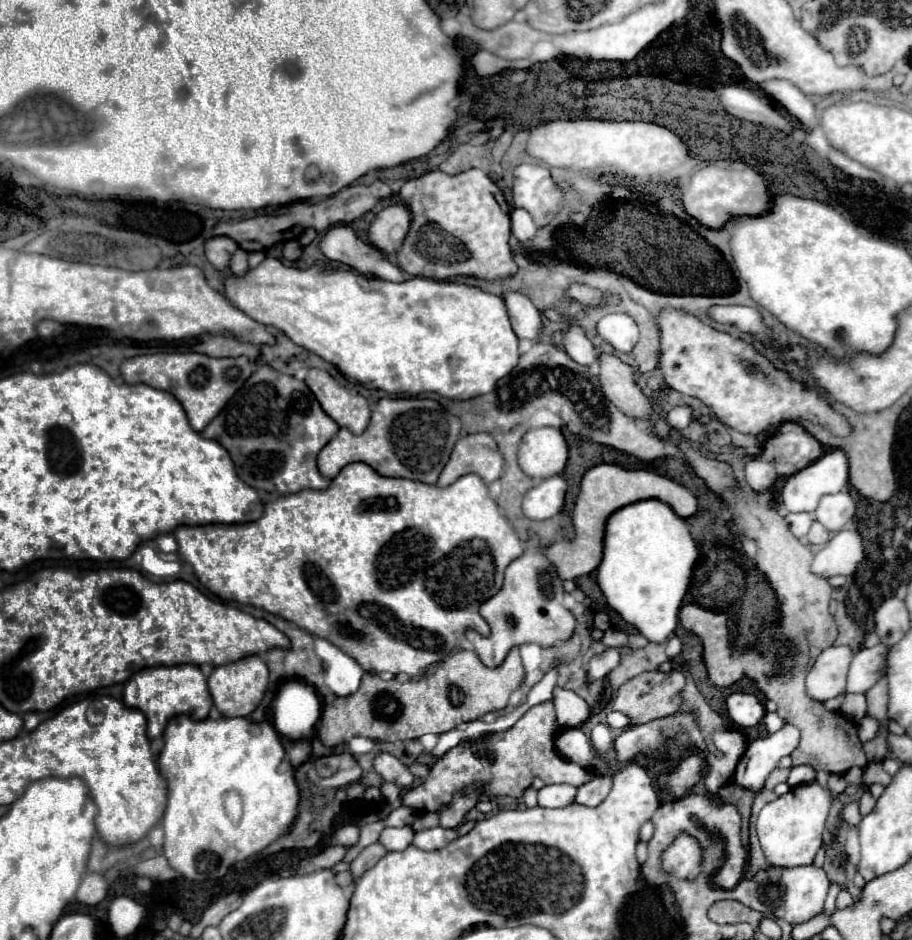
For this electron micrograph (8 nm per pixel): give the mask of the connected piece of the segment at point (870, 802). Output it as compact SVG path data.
M864 790L862 796L860 796L860 814L862 814L862 816L870 814L872 808L874 808L874 804L876 804L876 798L874 798L868 790Z

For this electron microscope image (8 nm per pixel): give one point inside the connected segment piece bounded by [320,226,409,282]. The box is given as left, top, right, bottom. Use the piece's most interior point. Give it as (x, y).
(340, 243)

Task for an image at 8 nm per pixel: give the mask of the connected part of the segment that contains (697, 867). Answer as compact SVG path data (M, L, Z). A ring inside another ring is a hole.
M680 832L660 856L662 872L682 880L694 880L704 866L704 848L688 832Z

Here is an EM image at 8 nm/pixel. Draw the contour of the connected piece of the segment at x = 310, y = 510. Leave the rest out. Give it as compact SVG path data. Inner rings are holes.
M362 462L344 466L326 490L302 490L266 504L262 518L256 522L180 526L174 530L174 538L178 542L178 556L188 564L192 564L202 586L206 586L212 594L220 596L222 600L258 606L270 614L282 616L284 620L294 622L298 628L332 642L350 658L354 658L366 672L372 674L390 672L392 676L410 674L412 678L422 676L424 670L454 654L458 650L458 640L466 634L466 630L476 630L482 636L490 634L490 626L478 614L478 610L486 600L490 600L502 588L506 566L524 554L522 540L518 538L510 522L504 518L498 504L490 498L488 486L476 474L466 474L458 478L458 482L450 484L448 488L440 488L440 486L426 486L422 482L414 482L406 478L382 478Z

